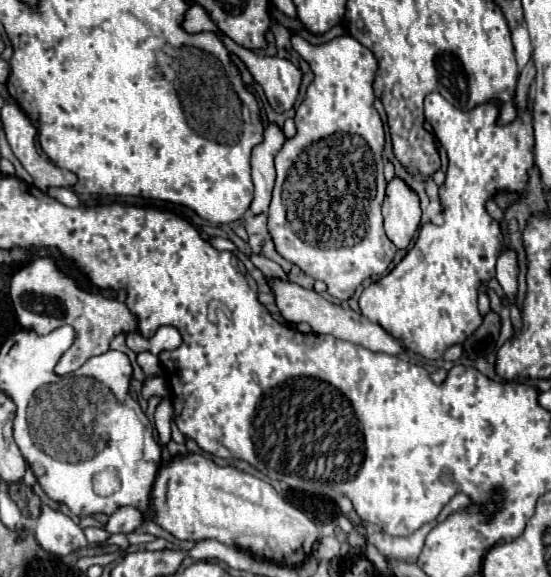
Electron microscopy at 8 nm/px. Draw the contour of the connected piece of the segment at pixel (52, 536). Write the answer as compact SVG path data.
M42 505L36 519L36 541L40 547L54 555L68 555L76 549L88 547L82 527L76 525L68 515Z

